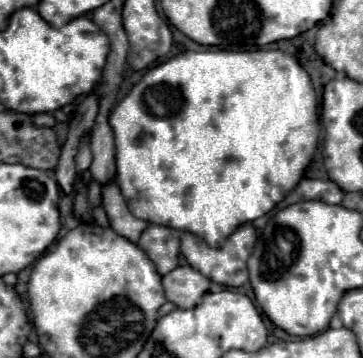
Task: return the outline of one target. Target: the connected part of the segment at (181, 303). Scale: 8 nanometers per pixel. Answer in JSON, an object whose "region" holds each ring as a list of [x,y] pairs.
{"region":[[[184,265],[170,271],[170,275],[164,275],[162,285],[168,301],[172,301],[180,309],[192,309],[202,301],[204,293],[208,293],[210,279],[194,267]]]}

